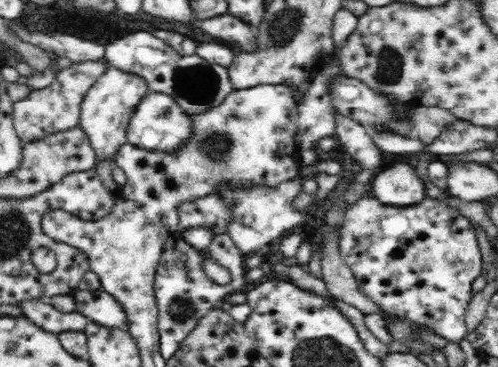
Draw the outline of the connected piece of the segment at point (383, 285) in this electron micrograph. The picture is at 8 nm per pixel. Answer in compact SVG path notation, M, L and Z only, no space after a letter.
M369 190L347 208L338 247L361 290L380 306L380 310L419 324L449 343L460 343L470 335L465 313L473 295L472 284L481 276L481 251L474 226L471 219L449 205L445 197L428 196L419 204L397 207L383 204Z

